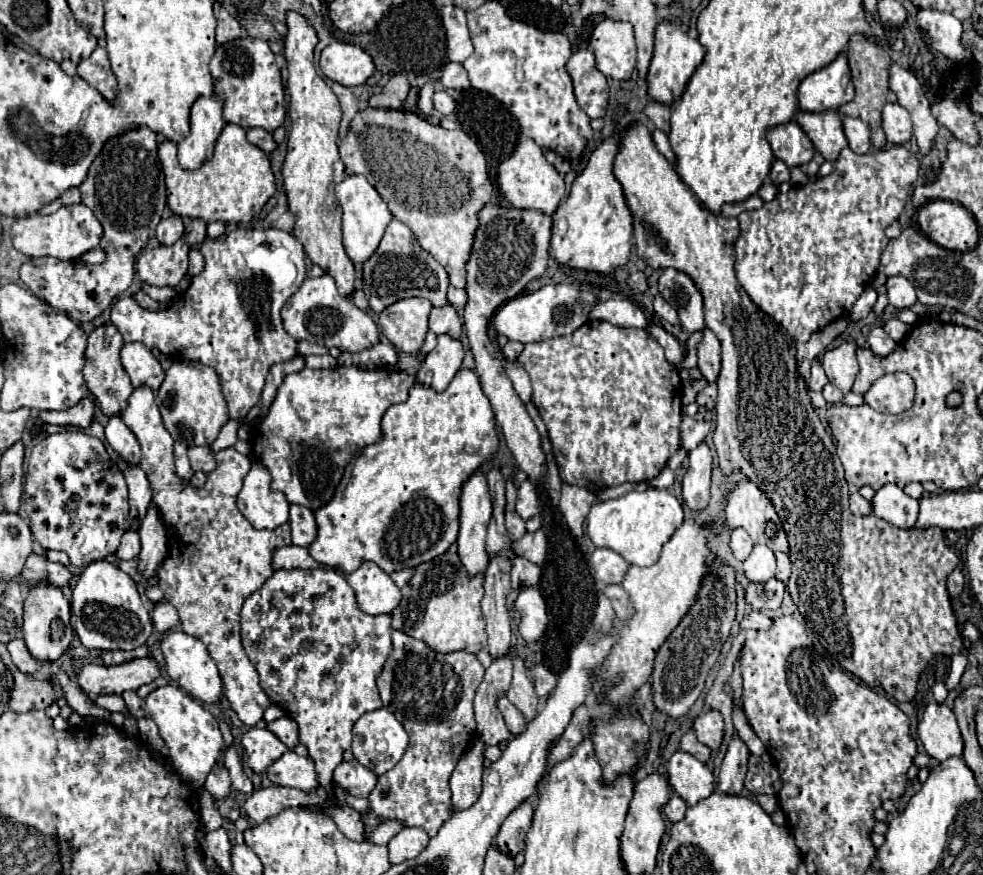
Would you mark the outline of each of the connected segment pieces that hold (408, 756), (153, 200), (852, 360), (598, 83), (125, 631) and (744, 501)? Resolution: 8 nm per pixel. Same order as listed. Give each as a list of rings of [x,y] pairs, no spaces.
[[[392,631],[392,653],[384,663],[382,685],[380,685],[380,699],[384,707],[394,713],[394,717],[404,725],[406,733],[410,735],[410,745],[404,757],[384,775],[378,777],[374,791],[370,793],[368,801],[372,811],[382,819],[396,819],[402,825],[422,827],[430,837],[436,835],[440,825],[452,817],[452,793],[448,787],[448,779],[464,755],[464,749],[474,741],[476,735],[476,721],[472,701],[480,681],[484,679],[484,667],[476,659],[474,653],[468,651],[454,651],[454,653],[438,653],[428,647],[424,641],[414,639],[402,631]]]
[[[132,127],[108,139],[96,161],[90,165],[88,177],[78,189],[82,203],[92,209],[104,227],[104,237],[98,249],[106,253],[106,261],[100,265],[86,265],[78,259],[28,259],[20,267],[20,281],[50,307],[84,323],[96,319],[120,293],[130,287],[134,279],[136,255],[156,235],[156,225],[166,207],[166,185],[158,161],[156,133],[148,127]]]
[[[848,337],[838,347],[828,349],[822,355],[822,367],[826,371],[828,381],[840,387],[844,393],[852,391],[854,379],[860,371],[860,365],[856,361],[856,351],[858,351],[856,339]]]
[[[578,49],[568,59],[566,69],[572,79],[578,105],[586,111],[590,119],[604,117],[608,109],[610,87],[608,87],[606,77],[596,67],[594,53],[590,49]]]
[[[94,561],[80,575],[72,591],[74,631],[86,649],[98,651],[132,651],[142,647],[152,635],[152,619],[140,603],[140,595],[132,577],[120,571],[110,561]]]
[[[740,481],[732,491],[726,493],[726,507],[724,507],[724,523],[722,527],[726,527],[728,531],[742,527],[746,529],[754,543],[764,543],[768,545],[772,551],[784,551],[788,553],[788,541],[786,541],[786,533],[782,529],[782,521],[778,517],[778,513],[772,507],[772,501],[768,501],[768,497],[752,483],[752,481]]]

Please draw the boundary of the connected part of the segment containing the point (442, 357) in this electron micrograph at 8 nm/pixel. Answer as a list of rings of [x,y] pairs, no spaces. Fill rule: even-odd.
[[[440,335],[438,345],[424,359],[416,379],[420,385],[428,385],[430,389],[436,389],[436,393],[442,393],[454,375],[462,369],[462,359],[462,343],[448,335]]]

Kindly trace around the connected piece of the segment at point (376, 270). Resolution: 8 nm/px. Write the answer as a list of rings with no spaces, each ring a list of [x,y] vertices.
[[[392,219],[392,223],[388,225],[382,237],[380,247],[364,263],[362,291],[370,303],[370,309],[376,315],[380,315],[388,305],[400,299],[410,299],[410,297],[424,297],[434,307],[448,305],[448,297],[446,297],[448,287],[450,287],[450,281],[448,281],[446,269],[418,245],[412,231],[404,223]]]

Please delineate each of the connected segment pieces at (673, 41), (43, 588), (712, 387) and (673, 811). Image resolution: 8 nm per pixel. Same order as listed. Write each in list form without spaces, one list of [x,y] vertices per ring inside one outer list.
[[[674,21],[658,23],[656,33],[654,33],[654,57],[652,57],[652,63],[648,69],[648,79],[646,79],[650,97],[654,101],[660,101],[666,105],[672,105],[676,99],[680,99],[694,69],[702,63],[704,53],[706,53],[704,47],[696,39],[688,37],[678,23],[674,23]]]
[[[38,583],[30,589],[24,601],[24,625],[22,625],[24,641],[28,651],[38,661],[56,661],[72,641],[70,627],[70,603],[64,597],[62,589],[52,583]]]
[[[708,383],[698,395],[696,395],[696,405],[704,405],[708,411],[714,407],[716,401],[716,383]]]
[[[672,795],[670,799],[668,799],[668,803],[664,805],[664,815],[672,821],[672,823],[676,823],[676,821],[680,821],[680,819],[684,819],[684,813],[686,813],[686,803],[678,797],[678,795]]]

